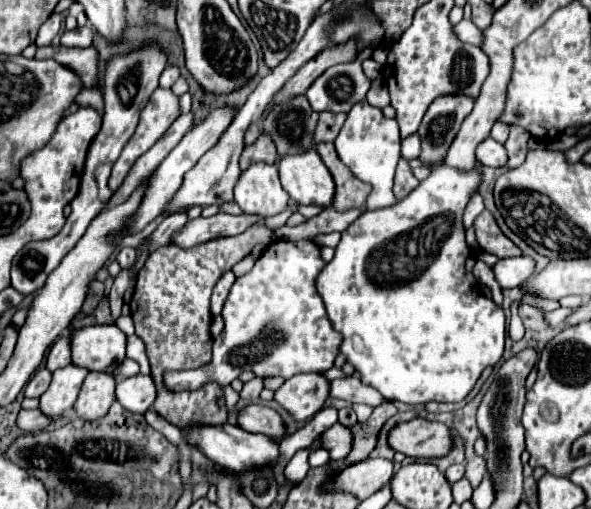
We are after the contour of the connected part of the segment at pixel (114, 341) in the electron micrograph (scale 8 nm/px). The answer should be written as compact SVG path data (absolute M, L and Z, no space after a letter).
M116 324L86 326L86 328L78 328L78 330L70 330L70 350L72 350L74 366L112 374L116 364L126 356L126 336Z

